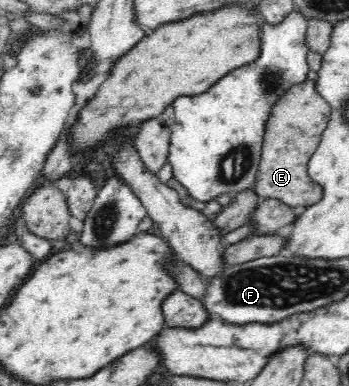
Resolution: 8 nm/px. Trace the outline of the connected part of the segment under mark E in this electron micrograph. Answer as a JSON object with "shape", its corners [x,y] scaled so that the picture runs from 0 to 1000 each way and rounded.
{"shape":[[[883,207],[834,225],[834,236],[822,236],[799,267],[788,267],[754,350],[754,402],[731,479],[736,505],[797,516],[837,539],[891,536],[891,526],[920,516],[926,490],[885,464],[880,417],[920,365],[943,293],[948,282],[903,231],[903,212]]]}

